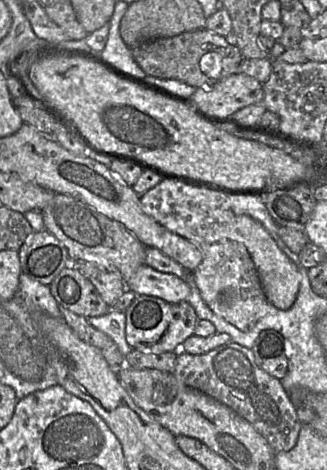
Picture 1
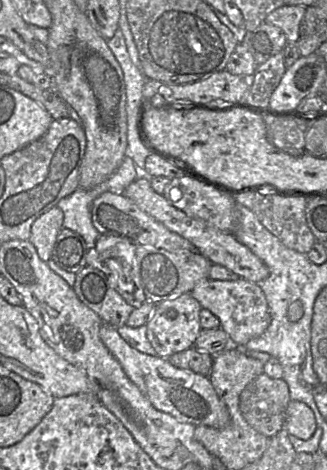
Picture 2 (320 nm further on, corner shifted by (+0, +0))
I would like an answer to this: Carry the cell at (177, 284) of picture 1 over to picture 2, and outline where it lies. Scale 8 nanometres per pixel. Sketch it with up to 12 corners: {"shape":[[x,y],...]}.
{"shape":[[206,279],[190,294],[233,347],[271,322],[258,283]]}

